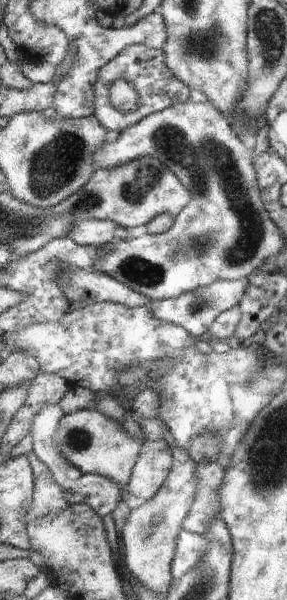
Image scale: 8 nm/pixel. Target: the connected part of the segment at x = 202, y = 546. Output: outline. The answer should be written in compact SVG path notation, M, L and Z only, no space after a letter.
M186 530L181 532L172 564L174 581L179 581L186 572L195 567L200 557L205 555L208 545L209 542L202 535Z

